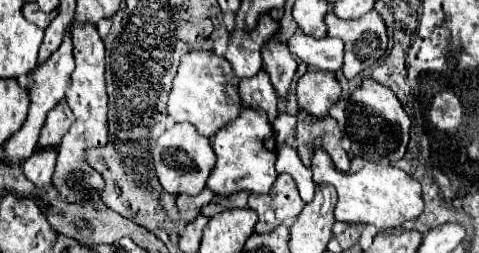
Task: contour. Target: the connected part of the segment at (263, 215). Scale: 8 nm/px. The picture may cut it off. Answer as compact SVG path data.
M288 173L278 175L268 195L250 195L248 207L258 211L258 233L270 233L280 223L300 215L304 201L298 195L296 183Z

